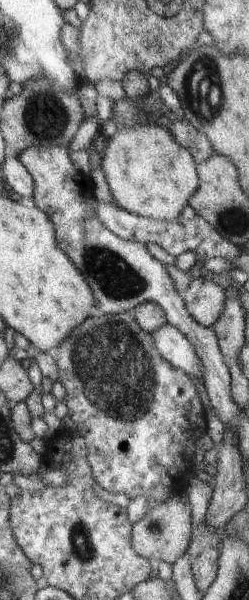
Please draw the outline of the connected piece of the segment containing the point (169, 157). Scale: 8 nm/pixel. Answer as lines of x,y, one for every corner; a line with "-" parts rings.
157,123
148,126
132,128
125,126
118,128
114,137
107,140
104,158
101,159
101,168
106,174
108,185
116,205
136,216
143,216
152,220
174,220
181,215
189,198
198,188
199,178
196,163
190,151
174,141
169,129
160,127

